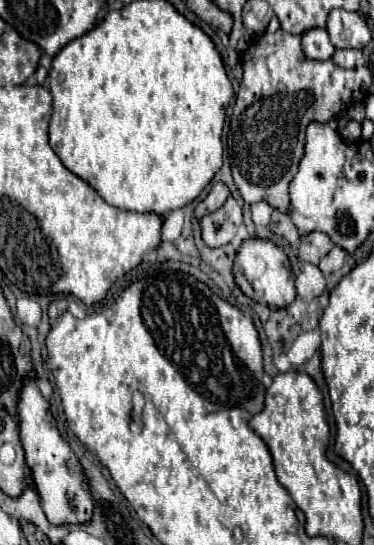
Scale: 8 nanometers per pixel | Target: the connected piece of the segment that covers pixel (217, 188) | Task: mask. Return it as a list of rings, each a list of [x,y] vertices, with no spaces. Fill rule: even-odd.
[[[216,183],[212,189],[210,189],[210,193],[208,193],[208,197],[204,199],[204,201],[200,201],[198,203],[198,207],[196,207],[196,217],[198,219],[202,219],[204,215],[208,215],[208,213],[214,213],[216,209],[220,209],[222,205],[224,205],[224,201],[228,199],[228,195],[230,195],[230,191],[228,191],[228,187],[224,185],[224,183]]]

